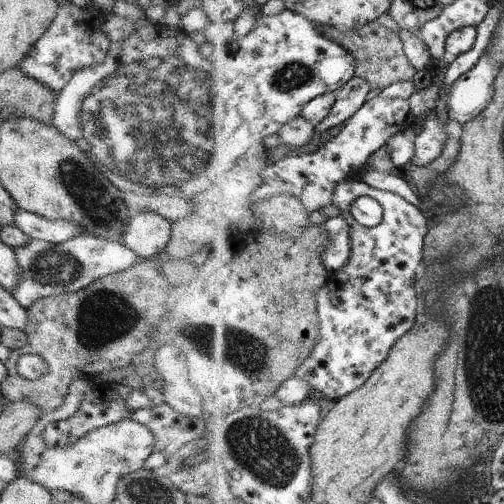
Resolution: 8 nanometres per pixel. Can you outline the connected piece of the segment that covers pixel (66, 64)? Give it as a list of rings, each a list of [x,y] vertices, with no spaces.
[[[72,2],[59,6],[54,21],[21,61],[22,72],[58,93],[79,69],[106,59],[112,44],[101,28],[106,20],[106,14],[93,7],[78,7]]]

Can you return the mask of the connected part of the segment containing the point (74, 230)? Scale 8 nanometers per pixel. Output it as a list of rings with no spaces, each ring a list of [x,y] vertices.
[[[20,209],[15,215],[14,226],[19,230],[22,230],[30,239],[39,239],[50,243],[62,243],[80,235],[81,233],[86,233],[81,227],[78,227],[72,222],[64,220],[48,221],[46,218],[43,218],[38,214],[30,213],[23,209]]]

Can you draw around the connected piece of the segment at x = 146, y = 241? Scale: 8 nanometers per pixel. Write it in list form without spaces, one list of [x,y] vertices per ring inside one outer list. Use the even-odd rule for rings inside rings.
[[[136,212],[119,241],[131,249],[138,260],[156,260],[171,240],[173,222],[155,213]]]

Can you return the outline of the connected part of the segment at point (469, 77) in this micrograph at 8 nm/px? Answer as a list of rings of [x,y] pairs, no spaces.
[[[488,50],[482,53],[472,70],[462,74],[448,93],[450,118],[462,124],[476,118],[494,96],[498,64],[490,60]]]

